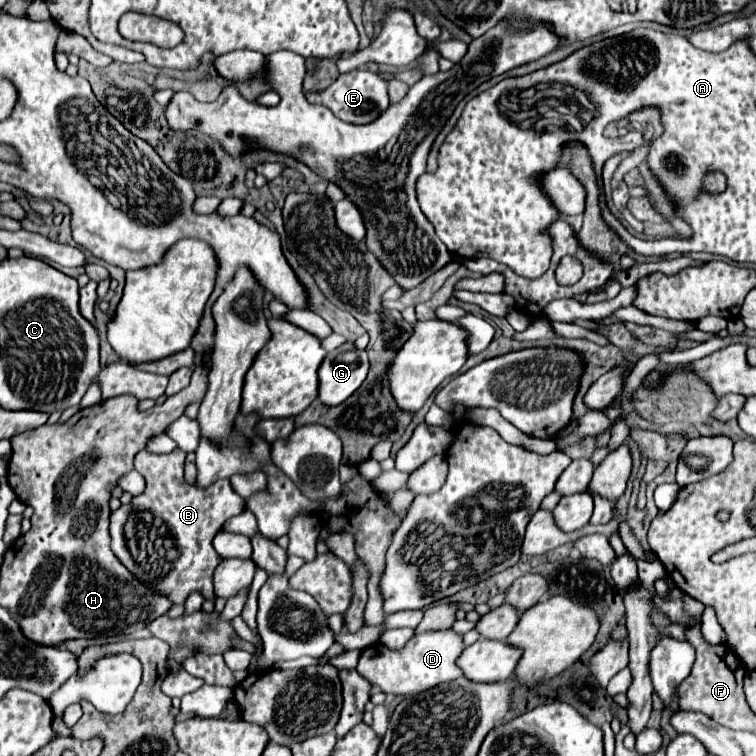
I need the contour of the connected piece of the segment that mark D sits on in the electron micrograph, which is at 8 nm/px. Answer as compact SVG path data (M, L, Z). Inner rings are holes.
M453 630L415 634L401 650L389 650L381 642L375 642L361 652L357 672L385 694L421 694L421 690L429 690L431 686L439 686L441 682L453 682L463 674L455 664L463 648L465 646L461 644L461 636Z

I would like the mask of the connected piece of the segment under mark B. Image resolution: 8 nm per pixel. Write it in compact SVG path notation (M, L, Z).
M179 448L169 454L141 450L135 456L135 470L145 476L147 488L131 500L131 510L145 510L149 522L129 538L129 504L111 512L113 554L135 578L145 582L155 594L169 598L173 604L183 604L193 592L199 592L205 600L215 600L211 578L223 558L213 548L213 538L227 518L245 510L245 500L233 492L229 480L217 480L207 490L195 488L183 478L183 464L185 452Z

